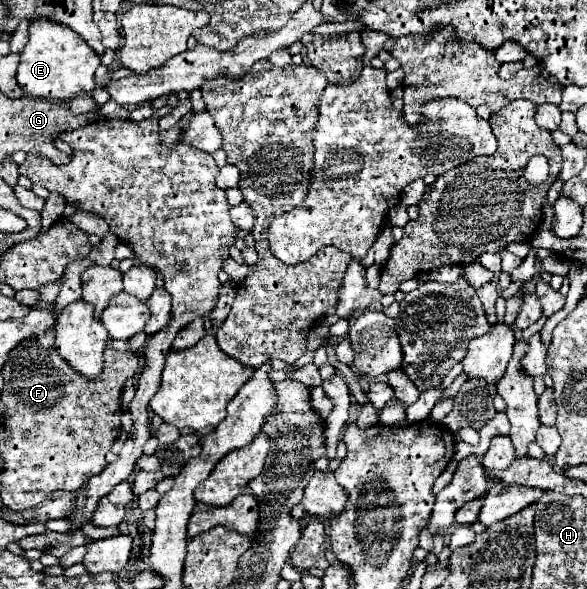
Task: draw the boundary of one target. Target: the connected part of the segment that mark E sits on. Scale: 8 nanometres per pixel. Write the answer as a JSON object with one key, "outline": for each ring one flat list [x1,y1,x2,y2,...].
{"outline":[[50,20,30,22,30,40,20,56,16,80,26,96,46,100,70,100,74,96,90,94,94,84,94,72,100,66,100,56,68,26,52,24]]}

